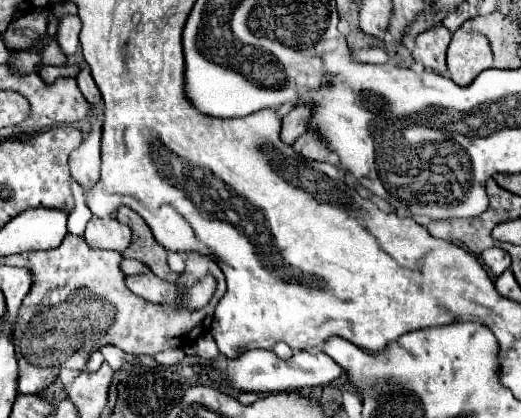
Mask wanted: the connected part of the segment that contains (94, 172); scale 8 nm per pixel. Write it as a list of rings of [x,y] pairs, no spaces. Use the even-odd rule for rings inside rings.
[[[101,118],[95,120],[93,132],[87,134],[83,144],[69,156],[71,176],[83,188],[83,192],[91,190],[99,182],[99,164],[101,164],[99,140],[101,140]]]

